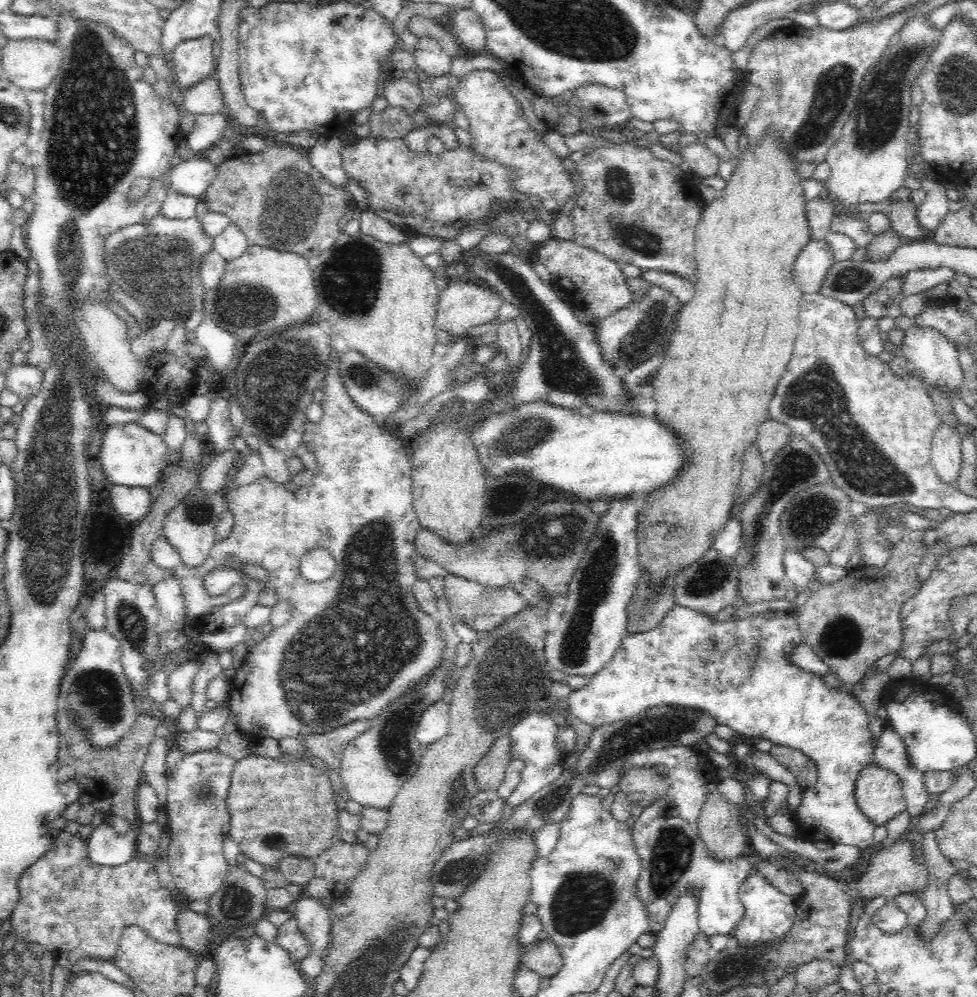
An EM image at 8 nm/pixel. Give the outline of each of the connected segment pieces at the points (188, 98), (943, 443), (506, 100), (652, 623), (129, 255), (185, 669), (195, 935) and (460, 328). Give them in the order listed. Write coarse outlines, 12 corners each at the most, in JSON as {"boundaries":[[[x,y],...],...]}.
{"boundaries":[[[216,75],[197,83],[184,96],[194,115],[225,112]],[[939,419],[931,444],[936,475],[957,486],[961,435]],[[490,70],[455,83],[474,152],[557,213],[568,171]],[[646,573],[628,602],[628,634],[660,625],[676,606],[675,578]],[[198,216],[126,225],[103,242],[107,274],[194,332],[192,298],[213,248]],[[189,660],[170,672],[170,699],[180,707],[192,701],[200,662]],[[181,910],[178,946],[198,956],[208,953],[208,914]],[[450,284],[435,330],[464,337],[492,322],[503,298],[491,288]]]}

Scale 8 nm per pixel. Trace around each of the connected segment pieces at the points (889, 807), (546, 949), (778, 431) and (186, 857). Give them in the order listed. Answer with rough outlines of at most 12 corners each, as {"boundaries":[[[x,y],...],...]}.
{"boundaries":[[[874,764],[854,782],[858,808],[884,826],[906,810],[898,775]],[[547,938],[525,950],[520,968],[545,979],[560,970],[558,947]],[[768,420],[758,427],[756,445],[765,464],[786,446],[793,430]],[[185,754],[167,774],[167,864],[208,901],[229,871],[235,760]]]}

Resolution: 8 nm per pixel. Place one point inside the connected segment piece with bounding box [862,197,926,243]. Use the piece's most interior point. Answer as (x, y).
(902, 214)

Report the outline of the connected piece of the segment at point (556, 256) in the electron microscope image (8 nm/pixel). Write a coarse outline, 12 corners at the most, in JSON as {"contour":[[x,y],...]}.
{"contour":[[552,236],[535,259],[594,323],[635,300],[617,262]]}

